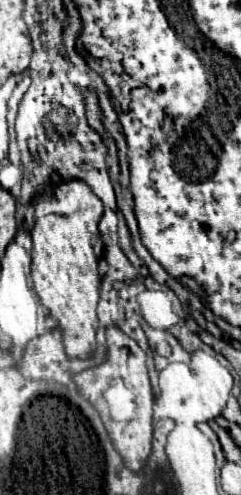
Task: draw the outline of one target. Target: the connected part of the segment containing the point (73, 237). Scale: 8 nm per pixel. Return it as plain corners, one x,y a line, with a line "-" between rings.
53,184
47,188
35,202
35,228
31,230
33,238
33,264
31,264
31,276
35,284
35,292
41,298
41,304
49,310
49,316
57,322
63,334
63,346
65,354
69,358
89,358
93,356
97,342
97,302
99,302
99,272
97,272
97,256
95,256
95,242
99,238
97,224
103,216
103,202
91,192
87,184

